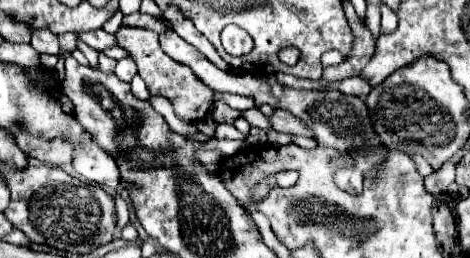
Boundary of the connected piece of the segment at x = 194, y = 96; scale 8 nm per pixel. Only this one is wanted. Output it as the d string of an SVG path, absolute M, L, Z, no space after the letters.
M122 26L116 32L116 38L118 38L118 46L128 50L130 56L134 58L134 62L138 64L138 74L146 82L148 90L152 94L166 96L174 104L174 110L182 120L196 122L196 120L202 120L208 114L208 110L214 104L214 92L210 88L206 88L206 84L202 84L202 80L198 80L198 76L194 76L194 72L190 68L178 64L176 60L168 58L162 52L162 48L158 44L158 34L154 34L150 30Z

